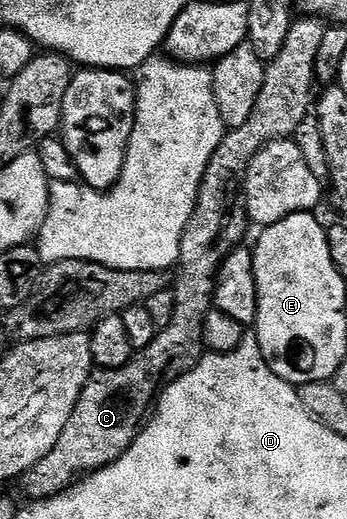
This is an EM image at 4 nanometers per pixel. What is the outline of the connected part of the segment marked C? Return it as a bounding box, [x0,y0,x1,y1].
[21,17,327,500]

